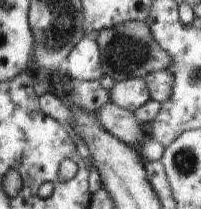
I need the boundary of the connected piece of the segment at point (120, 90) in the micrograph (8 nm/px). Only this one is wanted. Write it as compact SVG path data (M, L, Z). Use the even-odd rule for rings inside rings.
M142 78L117 82L108 92L111 106L118 105L132 112L150 100L149 90Z

